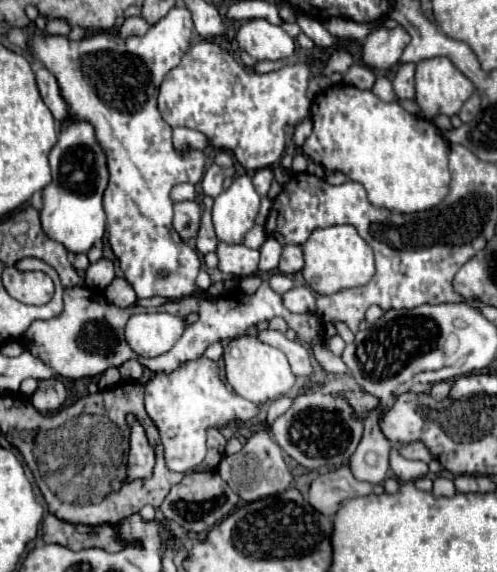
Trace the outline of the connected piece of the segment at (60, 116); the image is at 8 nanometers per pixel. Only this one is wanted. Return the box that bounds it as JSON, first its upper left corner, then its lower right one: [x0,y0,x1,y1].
[35,67,69,125]

